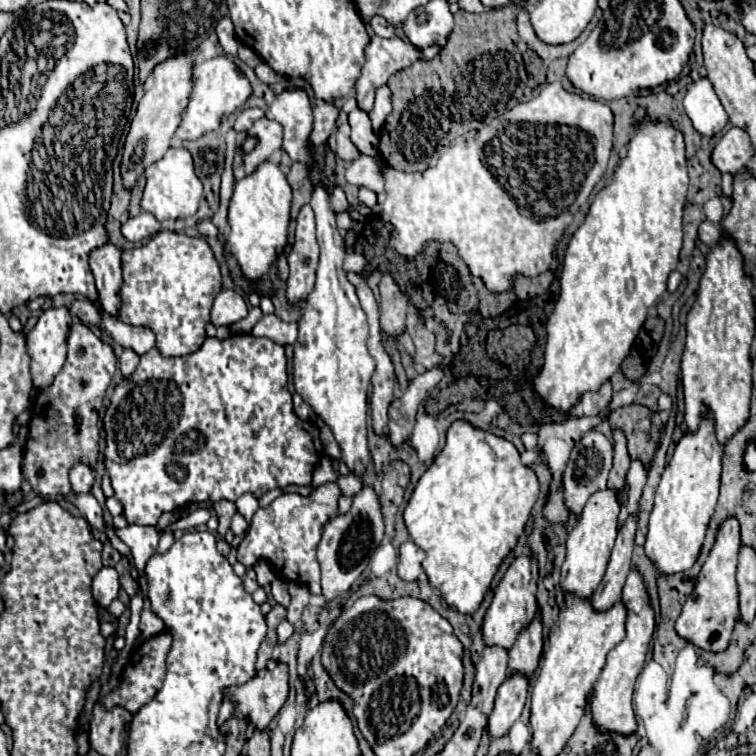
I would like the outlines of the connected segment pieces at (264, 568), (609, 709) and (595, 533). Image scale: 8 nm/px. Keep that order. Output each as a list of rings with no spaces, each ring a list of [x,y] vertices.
[[[259,561],[259,563],[255,563],[255,573],[257,573],[257,581],[259,581],[259,585],[261,587],[265,587],[265,585],[269,585],[273,579],[275,579],[275,573],[271,571],[271,567],[269,567],[269,563],[265,563],[265,561]]]
[[[633,567],[631,573],[627,575],[627,583],[623,587],[623,603],[627,607],[627,635],[607,655],[607,663],[593,689],[595,695],[591,699],[591,713],[593,713],[593,723],[599,729],[631,735],[637,729],[637,721],[635,721],[635,713],[633,713],[633,699],[631,699],[633,685],[647,659],[649,641],[651,641],[653,629],[655,629],[655,611],[653,611],[647,587],[645,587],[643,577],[639,575],[637,567]]]
[[[611,489],[597,491],[587,501],[575,527],[567,535],[567,557],[561,567],[561,587],[565,591],[571,591],[579,597],[589,599],[595,587],[601,583],[601,577],[607,569],[607,561],[609,561],[609,555],[615,545],[615,537],[617,537],[619,509],[621,509],[619,495],[615,495],[615,491]]]

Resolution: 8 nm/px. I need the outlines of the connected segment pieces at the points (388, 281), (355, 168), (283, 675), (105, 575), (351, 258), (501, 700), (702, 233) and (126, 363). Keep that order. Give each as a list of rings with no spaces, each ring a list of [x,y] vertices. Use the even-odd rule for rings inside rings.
[[[383,273],[379,291],[381,291],[381,329],[397,337],[405,329],[405,315],[409,309],[409,299],[399,289],[391,273]]]
[[[361,155],[359,159],[355,159],[349,169],[347,169],[347,181],[351,185],[357,185],[357,187],[367,187],[375,193],[381,193],[383,191],[383,167],[385,163],[381,161],[379,155],[375,157],[369,157],[369,155]]]
[[[285,663],[265,669],[265,677],[255,677],[239,687],[225,689],[225,697],[235,701],[237,717],[245,717],[255,723],[257,729],[265,729],[269,721],[287,701],[289,673]]]
[[[103,567],[91,585],[91,593],[93,599],[101,605],[101,607],[109,607],[109,603],[117,597],[119,593],[119,575],[113,567]]]
[[[347,255],[345,257],[345,263],[343,263],[343,269],[345,271],[355,271],[355,273],[361,273],[367,265],[367,259],[363,255]]]
[[[509,675],[503,685],[497,691],[495,697],[495,707],[489,715],[489,735],[491,737],[501,737],[505,735],[511,725],[519,719],[523,711],[523,703],[527,697],[527,685],[529,679],[525,675]]]
[[[703,221],[699,225],[699,239],[705,243],[705,245],[715,245],[719,239],[721,239],[721,229],[719,225],[713,225],[711,221]]]
[[[127,349],[121,351],[119,369],[121,369],[121,373],[123,373],[125,377],[129,377],[129,375],[133,373],[133,369],[137,367],[137,363],[139,363],[139,355],[135,355],[135,351],[127,351]]]

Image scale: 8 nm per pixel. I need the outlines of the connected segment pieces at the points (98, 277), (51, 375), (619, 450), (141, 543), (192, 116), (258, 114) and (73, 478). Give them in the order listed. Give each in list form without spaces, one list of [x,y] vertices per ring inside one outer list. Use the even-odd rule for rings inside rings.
[[[107,243],[101,249],[95,249],[89,257],[91,271],[95,275],[95,285],[99,293],[99,303],[103,311],[115,319],[119,319],[119,287],[123,285],[121,277],[121,251],[113,245]]]
[[[51,307],[43,311],[33,331],[27,335],[27,351],[31,355],[31,375],[35,389],[47,389],[67,359],[67,335],[71,315],[67,307]]]
[[[613,429],[613,447],[615,447],[615,457],[613,457],[613,467],[609,473],[609,483],[607,487],[613,487],[619,491],[619,495],[623,493],[623,485],[625,485],[625,475],[631,463],[631,457],[627,453],[627,439],[623,435],[621,429]]]
[[[127,525],[123,529],[115,529],[115,535],[133,551],[135,567],[139,569],[139,583],[141,583],[143,591],[147,591],[147,583],[145,583],[145,577],[143,577],[143,567],[145,567],[147,559],[155,553],[155,547],[157,547],[157,541],[159,541],[161,533],[155,527]]]
[[[221,55],[207,59],[195,67],[195,87],[189,99],[189,105],[183,113],[183,121],[177,129],[179,139],[199,139],[207,131],[215,131],[221,125],[221,117],[229,117],[235,109],[239,109],[253,95],[253,87],[247,77],[235,67],[235,63]]]
[[[245,109],[239,117],[237,117],[237,121],[235,121],[235,125],[233,125],[233,129],[235,131],[247,131],[257,119],[261,119],[265,113],[261,111],[261,109]]]
[[[75,463],[75,467],[71,467],[69,471],[69,481],[75,493],[89,493],[91,485],[93,485],[93,471],[91,467],[87,467],[87,463]]]

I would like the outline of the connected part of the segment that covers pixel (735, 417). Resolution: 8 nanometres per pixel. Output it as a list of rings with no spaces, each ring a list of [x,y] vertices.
[[[723,235],[723,239],[709,249],[707,253],[707,269],[701,277],[701,285],[697,291],[697,299],[693,309],[687,313],[687,341],[681,361],[681,381],[685,395],[685,423],[689,431],[699,427],[699,419],[713,417],[717,421],[717,439],[725,443],[737,429],[741,429],[749,417],[749,399],[751,399],[751,341],[755,333],[755,301],[753,301],[753,277],[745,271],[745,261],[741,251],[735,245],[731,235]]]

